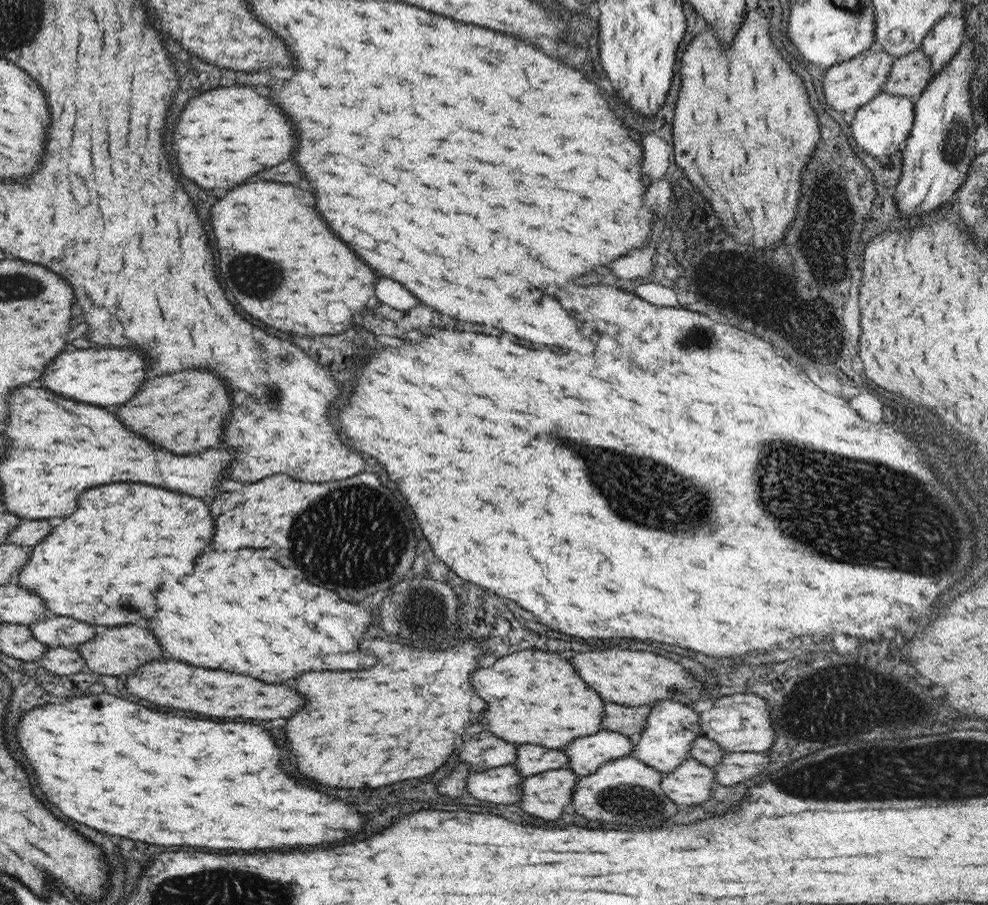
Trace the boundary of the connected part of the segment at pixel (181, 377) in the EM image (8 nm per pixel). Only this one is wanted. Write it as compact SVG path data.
M183 370L144 380L131 400L119 404L117 418L149 442L177 454L195 454L218 446L224 439L224 422L232 412L224 380L207 370Z

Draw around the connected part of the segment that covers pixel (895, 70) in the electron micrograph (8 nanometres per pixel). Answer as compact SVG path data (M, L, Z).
M919 48L894 59L882 92L915 100L930 79L929 59Z

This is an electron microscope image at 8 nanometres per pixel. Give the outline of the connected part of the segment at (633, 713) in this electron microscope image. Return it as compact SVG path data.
M605 704L605 716L603 716L603 730L618 732L626 737L637 735L644 731L650 705L643 706L617 706L617 704Z

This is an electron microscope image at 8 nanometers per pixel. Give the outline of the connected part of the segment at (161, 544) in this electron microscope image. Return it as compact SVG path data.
M105 484L79 496L73 516L63 518L59 526L33 546L27 564L13 583L42 598L51 616L69 617L100 628L135 624L157 612L153 600L159 586L187 576L197 554L207 548L211 534L213 520L209 508L197 498L147 484Z

